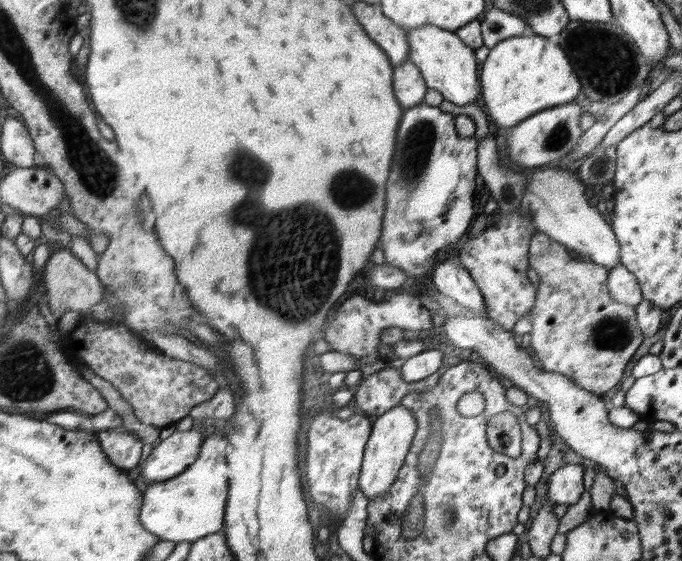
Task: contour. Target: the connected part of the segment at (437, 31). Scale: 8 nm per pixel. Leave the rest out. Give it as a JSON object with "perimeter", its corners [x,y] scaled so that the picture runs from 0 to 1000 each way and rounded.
{"perimeter":[[[622,45],[597,55],[600,78],[598,107],[606,111],[617,128],[629,159],[648,166],[654,180],[679,187],[686,184],[705,185],[704,116],[698,112],[696,89],[677,75],[667,57],[651,53],[644,46]]]}

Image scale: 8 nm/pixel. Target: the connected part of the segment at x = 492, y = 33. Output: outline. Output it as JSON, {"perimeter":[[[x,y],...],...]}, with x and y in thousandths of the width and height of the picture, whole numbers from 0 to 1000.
{"perimeter":[[[730,14],[718,16],[705,37],[708,77],[720,87],[740,68],[777,59],[779,50],[761,29]]]}

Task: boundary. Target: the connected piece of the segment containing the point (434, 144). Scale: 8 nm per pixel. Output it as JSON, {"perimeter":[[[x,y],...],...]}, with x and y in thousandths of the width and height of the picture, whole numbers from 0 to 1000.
{"perimeter":[[[622,184],[591,198],[582,232],[581,260],[566,324],[566,378],[560,392],[560,431],[566,469],[589,480],[600,494],[613,494],[633,485],[645,463],[642,446],[686,415],[695,385],[694,344],[698,335],[701,251],[698,242],[672,242],[666,205],[652,201],[642,189]]]}

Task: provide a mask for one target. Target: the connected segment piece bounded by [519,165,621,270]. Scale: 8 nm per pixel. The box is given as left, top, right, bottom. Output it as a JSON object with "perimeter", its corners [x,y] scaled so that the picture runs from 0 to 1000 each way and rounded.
{"perimeter":[[[814,294],[796,296],[777,310],[774,332],[761,364],[765,380],[777,380],[787,415],[802,417],[809,428],[842,446],[846,453],[862,456],[875,472],[891,481],[909,471],[909,437],[897,403],[886,392],[875,369],[865,364],[858,349],[859,332],[839,307],[821,303]]]}

